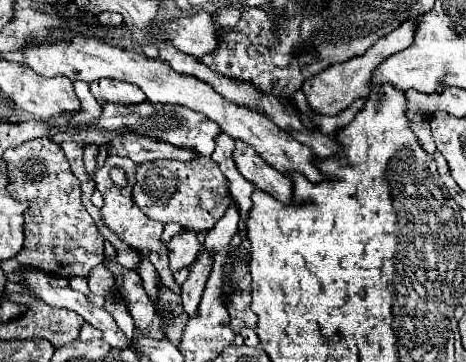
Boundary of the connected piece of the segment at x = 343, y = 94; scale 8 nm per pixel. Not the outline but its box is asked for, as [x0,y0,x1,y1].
[302,19,416,115]

